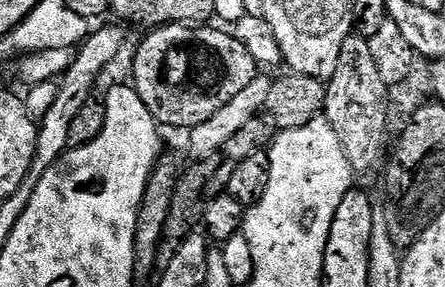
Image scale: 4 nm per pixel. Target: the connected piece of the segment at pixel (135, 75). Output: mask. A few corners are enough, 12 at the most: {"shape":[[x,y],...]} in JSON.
{"shape":[[166,24],[130,83],[164,129],[201,126],[255,80],[230,31]]}

